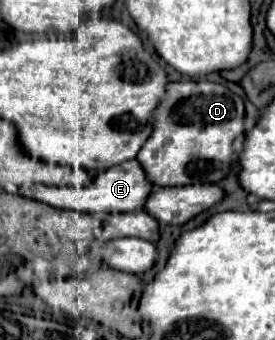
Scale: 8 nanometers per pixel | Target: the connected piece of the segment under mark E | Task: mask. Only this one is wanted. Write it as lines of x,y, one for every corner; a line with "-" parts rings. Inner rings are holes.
128,160
124,164
106,168
104,172
96,174
90,180
90,184
86,184
84,188
30,184
30,186
24,186
18,194
24,198
40,200
40,202
44,202
52,208
60,208
60,210
78,210
78,212
88,212
88,214
110,214
110,212
140,210
150,192
152,192
152,184
146,180
144,170
138,166
136,160

